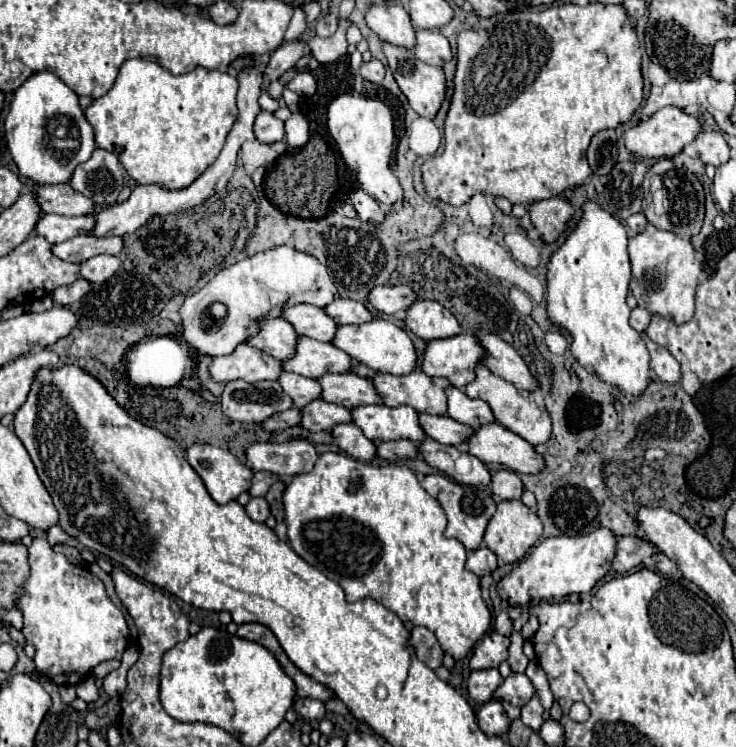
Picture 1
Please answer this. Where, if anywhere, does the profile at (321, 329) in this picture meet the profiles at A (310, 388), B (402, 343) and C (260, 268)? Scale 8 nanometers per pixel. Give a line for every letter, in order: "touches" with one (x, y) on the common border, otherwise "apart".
A: apart
B: touches (335, 333)
C: touches (300, 303)

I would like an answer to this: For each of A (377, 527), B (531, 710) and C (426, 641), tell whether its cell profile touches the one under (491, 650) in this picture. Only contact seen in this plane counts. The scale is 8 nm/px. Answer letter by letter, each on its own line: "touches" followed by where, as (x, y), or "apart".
A: touches (478, 641)
B: apart
C: apart

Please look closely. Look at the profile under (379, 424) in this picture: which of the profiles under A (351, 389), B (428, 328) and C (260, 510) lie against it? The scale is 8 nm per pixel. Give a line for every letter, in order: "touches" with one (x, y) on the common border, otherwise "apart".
A: touches (366, 404)
B: apart
C: apart

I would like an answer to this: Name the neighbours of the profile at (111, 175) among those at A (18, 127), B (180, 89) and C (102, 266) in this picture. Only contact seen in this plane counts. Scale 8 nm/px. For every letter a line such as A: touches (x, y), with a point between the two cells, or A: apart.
A: touches (80, 163)
B: touches (117, 159)
C: apart

